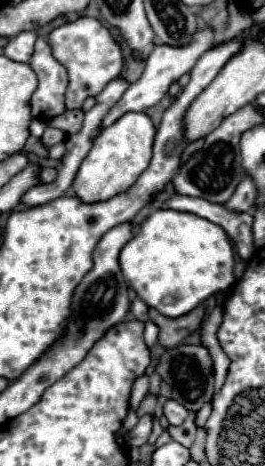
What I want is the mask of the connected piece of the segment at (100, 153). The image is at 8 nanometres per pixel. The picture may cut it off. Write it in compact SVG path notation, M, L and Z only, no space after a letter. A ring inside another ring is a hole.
M125 113L111 127L101 129L71 185L73 195L83 203L97 203L125 193L149 165L153 137L155 127L145 113Z

